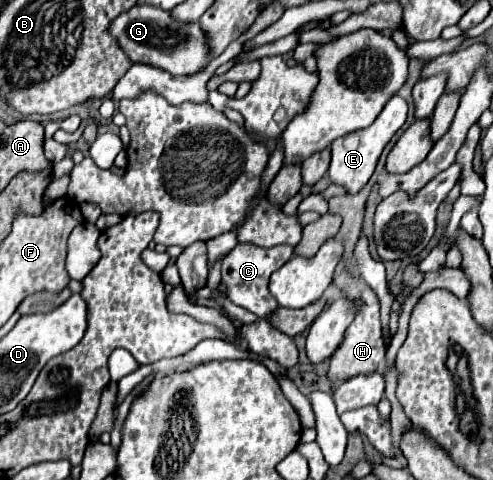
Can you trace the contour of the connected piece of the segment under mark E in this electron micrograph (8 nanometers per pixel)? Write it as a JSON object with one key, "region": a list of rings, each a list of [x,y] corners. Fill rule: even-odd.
{"region":[[[395,95],[387,101],[379,117],[365,129],[353,131],[345,137],[339,137],[331,143],[331,165],[329,165],[329,179],[333,185],[345,187],[347,195],[355,195],[361,191],[361,187],[369,181],[369,177],[375,171],[375,163],[383,151],[383,147],[389,143],[389,139],[395,135],[395,131],[405,123],[407,117],[407,103]]]}

